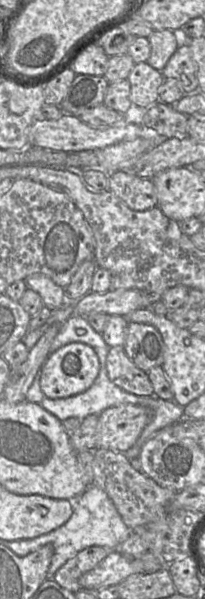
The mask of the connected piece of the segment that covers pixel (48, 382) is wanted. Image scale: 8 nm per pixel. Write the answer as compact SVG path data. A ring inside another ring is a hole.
M70 343L48 356L39 372L40 387L47 398L75 396L93 385L99 370L99 358L91 346Z

